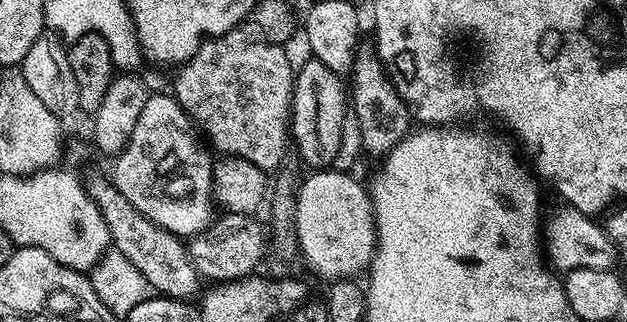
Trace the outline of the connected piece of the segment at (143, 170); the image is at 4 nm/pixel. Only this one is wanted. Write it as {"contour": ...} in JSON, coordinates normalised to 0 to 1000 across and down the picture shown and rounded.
{"contour":[[[241,289],[175,537],[182,584],[214,649],[285,739],[316,730],[335,705],[344,671],[338,599],[341,497],[311,413],[303,363],[278,301]]]}

